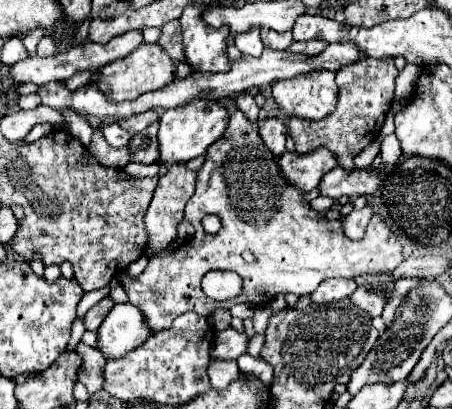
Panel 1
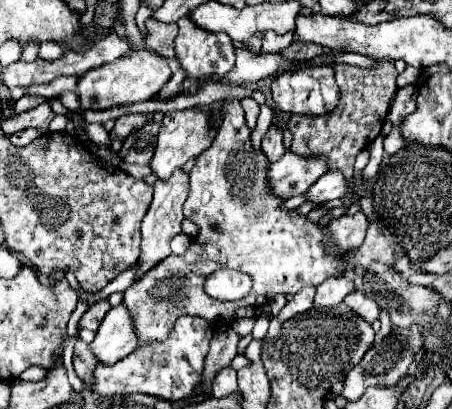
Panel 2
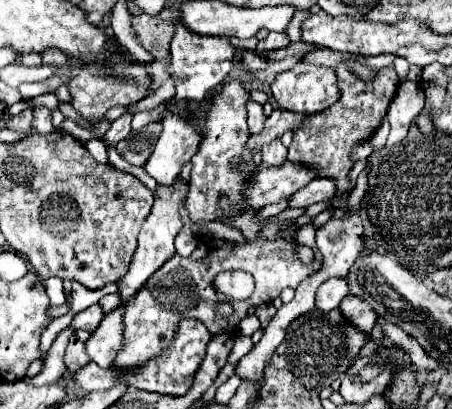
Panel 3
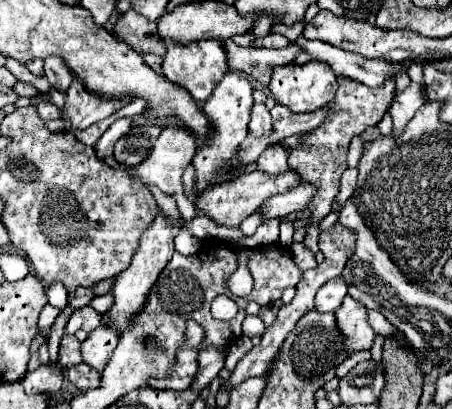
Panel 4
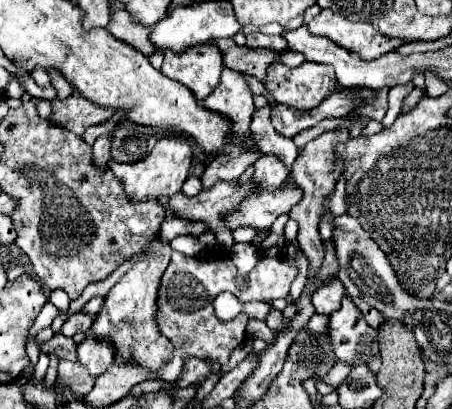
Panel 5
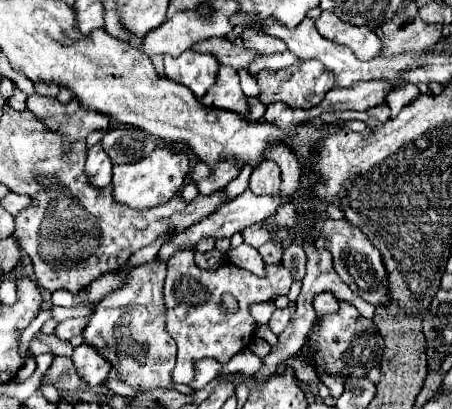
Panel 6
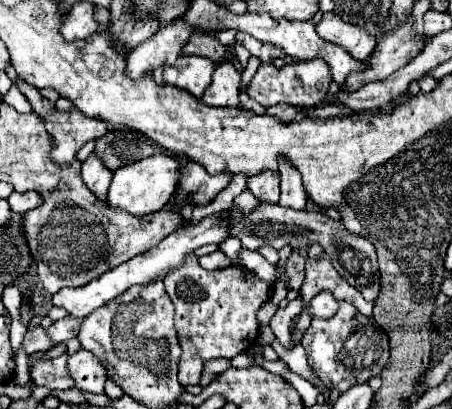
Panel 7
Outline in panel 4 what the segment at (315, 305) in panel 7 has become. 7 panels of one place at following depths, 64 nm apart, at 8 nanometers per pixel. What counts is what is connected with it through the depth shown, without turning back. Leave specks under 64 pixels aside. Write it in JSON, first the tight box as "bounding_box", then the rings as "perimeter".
{"bounding_box":[314,278,346,312],"perimeter":[[[332,278],[328,280],[328,284],[324,284],[324,288],[318,290],[314,304],[318,312],[334,312],[342,300],[346,296],[346,284],[342,278]]]}

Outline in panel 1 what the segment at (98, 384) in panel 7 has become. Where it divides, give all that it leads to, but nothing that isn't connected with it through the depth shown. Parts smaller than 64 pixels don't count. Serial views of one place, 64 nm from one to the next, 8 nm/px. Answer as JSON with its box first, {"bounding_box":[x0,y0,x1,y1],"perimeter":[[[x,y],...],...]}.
{"bounding_box":[98,304,148,358],"perimeter":[[[116,304],[98,328],[98,350],[104,358],[122,358],[148,338],[144,318],[132,304]]]}

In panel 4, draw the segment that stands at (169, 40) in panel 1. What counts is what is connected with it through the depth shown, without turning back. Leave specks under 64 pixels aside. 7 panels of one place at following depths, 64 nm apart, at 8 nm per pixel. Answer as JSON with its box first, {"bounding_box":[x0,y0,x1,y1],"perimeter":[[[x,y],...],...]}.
{"bounding_box":[114,10,166,56],"perimeter":[[[134,10],[122,12],[114,24],[114,34],[142,54],[158,54],[164,56],[166,44],[156,40],[156,22],[144,20],[144,16]]]}

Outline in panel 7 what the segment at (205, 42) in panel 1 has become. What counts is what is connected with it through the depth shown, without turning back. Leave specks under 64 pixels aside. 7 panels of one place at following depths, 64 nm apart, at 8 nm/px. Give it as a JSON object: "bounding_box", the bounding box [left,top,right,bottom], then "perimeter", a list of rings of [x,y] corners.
{"bounding_box":[164,56,214,100],"perimeter":[[[178,56],[176,64],[164,68],[164,84],[190,92],[198,100],[210,84],[214,62],[202,56]]]}

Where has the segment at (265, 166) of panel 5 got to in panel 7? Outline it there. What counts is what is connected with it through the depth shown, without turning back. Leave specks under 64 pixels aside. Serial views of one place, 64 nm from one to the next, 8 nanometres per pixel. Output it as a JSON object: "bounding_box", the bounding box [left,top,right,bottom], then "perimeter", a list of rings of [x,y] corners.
{"bounding_box":[248,172,280,204],"perimeter":[[[260,172],[260,176],[252,176],[252,180],[248,180],[248,190],[264,204],[278,204],[280,176],[272,176],[272,172]]]}

